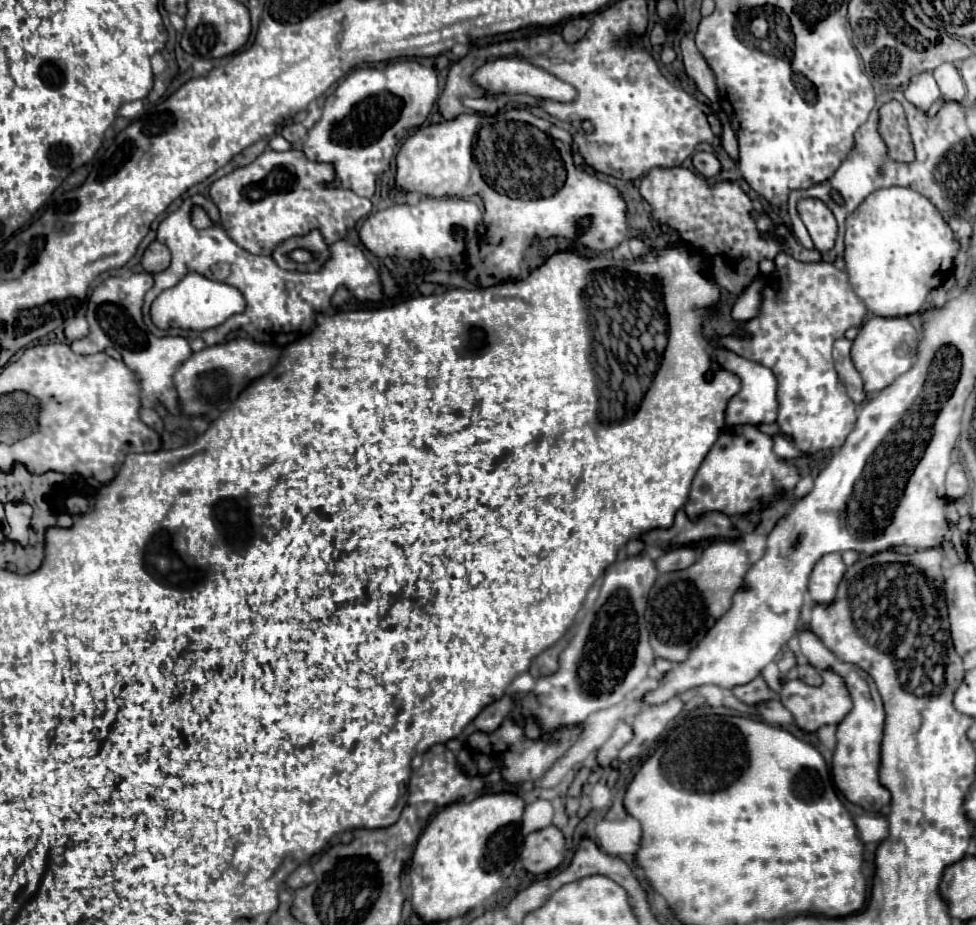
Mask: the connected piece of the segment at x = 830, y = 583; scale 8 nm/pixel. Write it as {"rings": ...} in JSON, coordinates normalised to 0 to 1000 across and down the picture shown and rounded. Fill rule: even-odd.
{"rings":[[[861,597],[842,601],[834,612],[828,629],[828,640],[832,649],[836,653],[850,653],[857,644],[857,636],[865,618],[867,618],[867,610],[863,608]]]}

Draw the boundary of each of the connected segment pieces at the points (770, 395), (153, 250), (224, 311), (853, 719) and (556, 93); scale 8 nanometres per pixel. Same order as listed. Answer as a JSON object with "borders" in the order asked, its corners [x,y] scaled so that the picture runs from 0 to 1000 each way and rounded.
{"borders":[[[[734,376],[730,378],[730,389],[738,394],[738,398],[754,404],[760,413],[760,419],[756,426],[750,428],[750,432],[744,439],[744,458],[781,458],[781,456],[793,456],[795,445],[797,445],[797,432],[795,432],[795,406],[791,400],[779,396],[777,391],[770,391],[766,387],[760,387],[744,376]]],[[[158,259],[158,262],[150,268],[150,272],[148,272],[145,290],[148,290],[150,294],[154,294],[154,296],[160,296],[160,294],[170,292],[172,288],[174,288],[174,270],[172,270],[166,262]]],[[[195,294],[191,301],[186,301],[180,309],[168,314],[158,326],[156,326],[156,348],[162,355],[195,355],[195,357],[213,357],[219,352],[225,352],[236,342],[250,337],[250,320],[230,305],[213,303],[201,294]]],[[[822,677],[818,679],[818,690],[820,690],[820,701],[826,714],[836,722],[850,722],[859,731],[865,733],[865,739],[873,752],[873,768],[869,774],[859,783],[857,791],[857,811],[852,819],[852,839],[857,845],[857,852],[877,871],[889,876],[889,878],[902,878],[912,869],[912,856],[900,845],[900,828],[902,828],[902,802],[904,802],[904,787],[906,787],[906,765],[902,750],[895,742],[895,735],[879,720],[867,718],[859,714],[846,698],[844,694],[828,679]]],[[[510,63],[502,65],[496,71],[492,71],[484,80],[484,89],[503,102],[539,102],[541,104],[551,104],[551,106],[561,106],[570,110],[586,110],[590,106],[590,95],[568,80],[543,69],[537,63]]]]}

